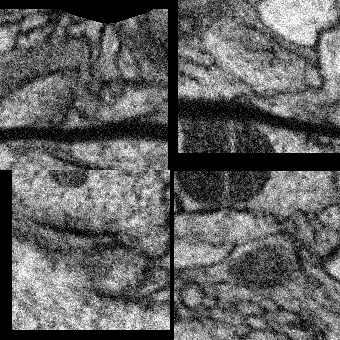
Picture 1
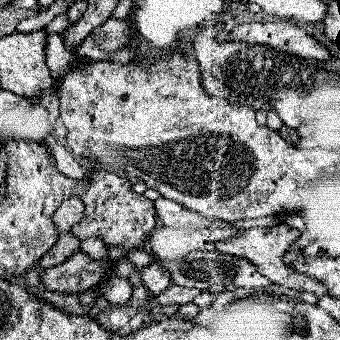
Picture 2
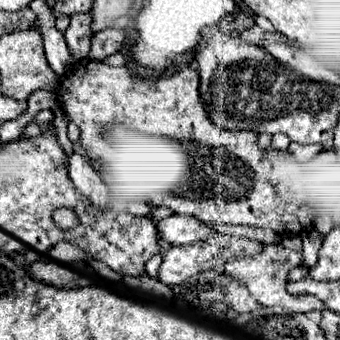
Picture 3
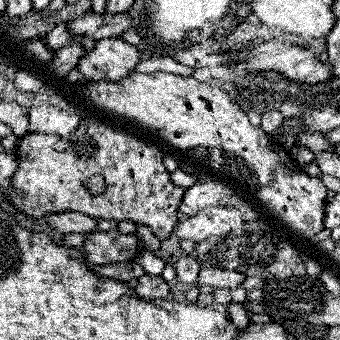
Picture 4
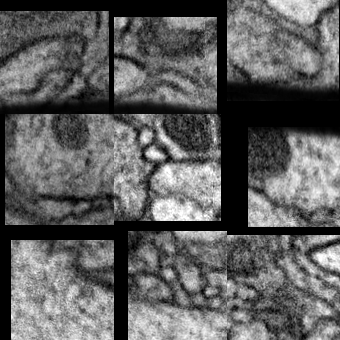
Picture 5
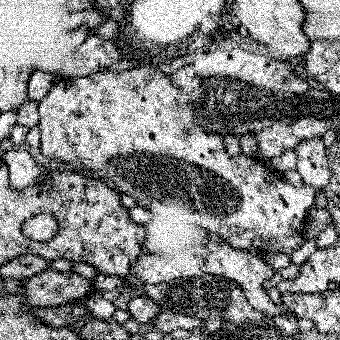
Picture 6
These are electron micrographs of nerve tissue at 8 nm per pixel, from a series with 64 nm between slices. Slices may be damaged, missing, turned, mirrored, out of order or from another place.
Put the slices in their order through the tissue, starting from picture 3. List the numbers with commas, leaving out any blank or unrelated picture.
3, 2, 6, 4, 5, 1

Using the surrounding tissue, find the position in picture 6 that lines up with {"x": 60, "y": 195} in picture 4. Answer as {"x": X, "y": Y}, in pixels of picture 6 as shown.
{"x": 8, "y": 240}

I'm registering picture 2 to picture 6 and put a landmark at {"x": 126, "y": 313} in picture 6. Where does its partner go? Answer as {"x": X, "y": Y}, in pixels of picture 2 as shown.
{"x": 147, "y": 290}

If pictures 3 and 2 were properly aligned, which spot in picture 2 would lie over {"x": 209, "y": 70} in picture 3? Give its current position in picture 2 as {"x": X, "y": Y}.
{"x": 202, "y": 66}

